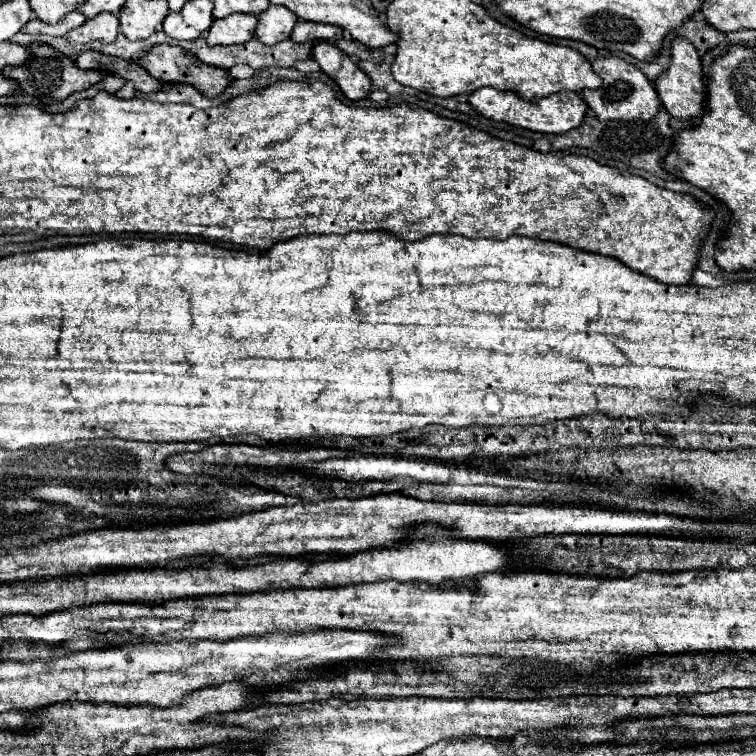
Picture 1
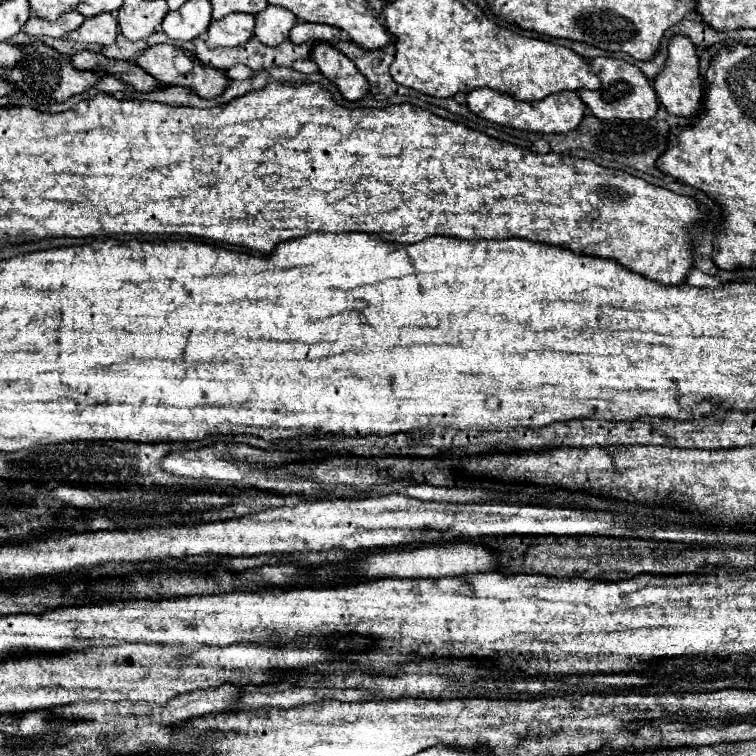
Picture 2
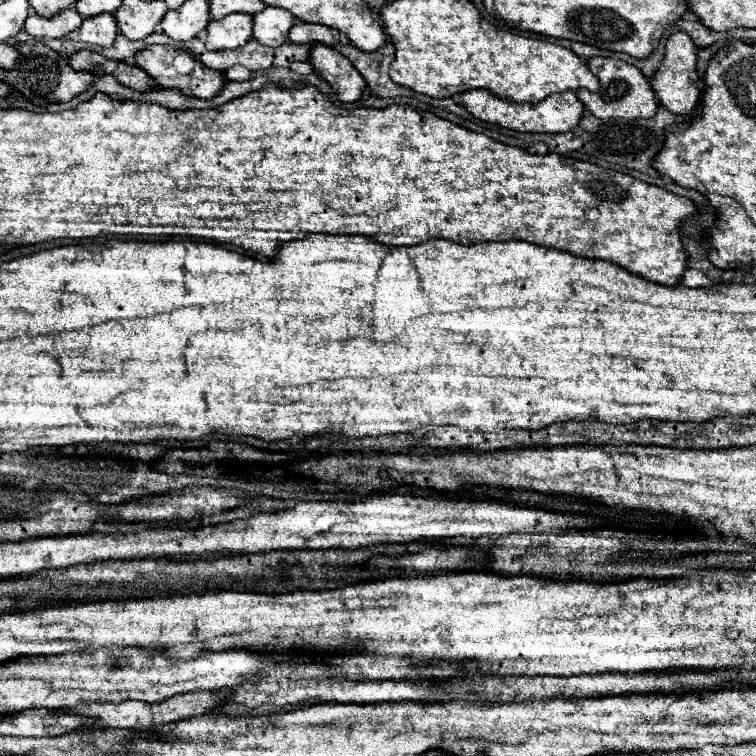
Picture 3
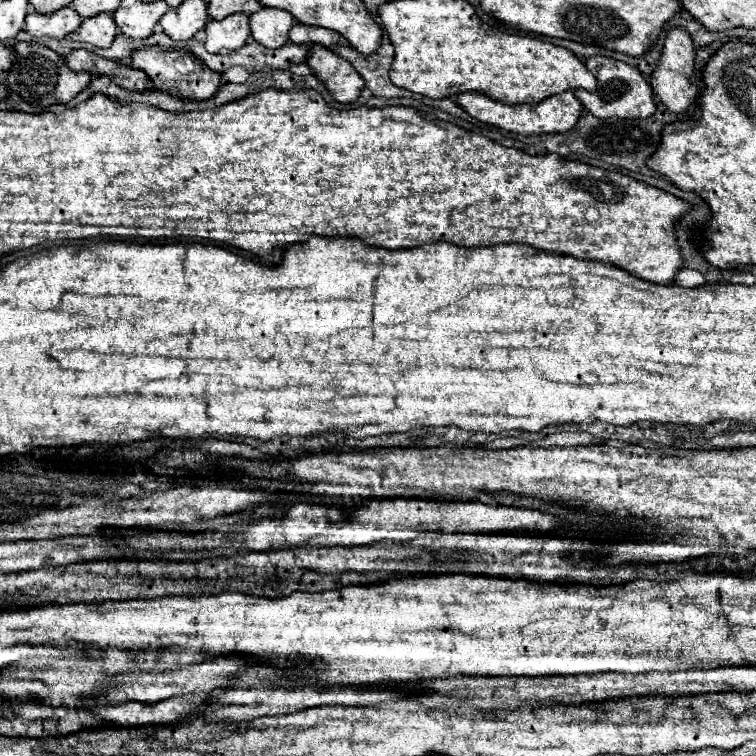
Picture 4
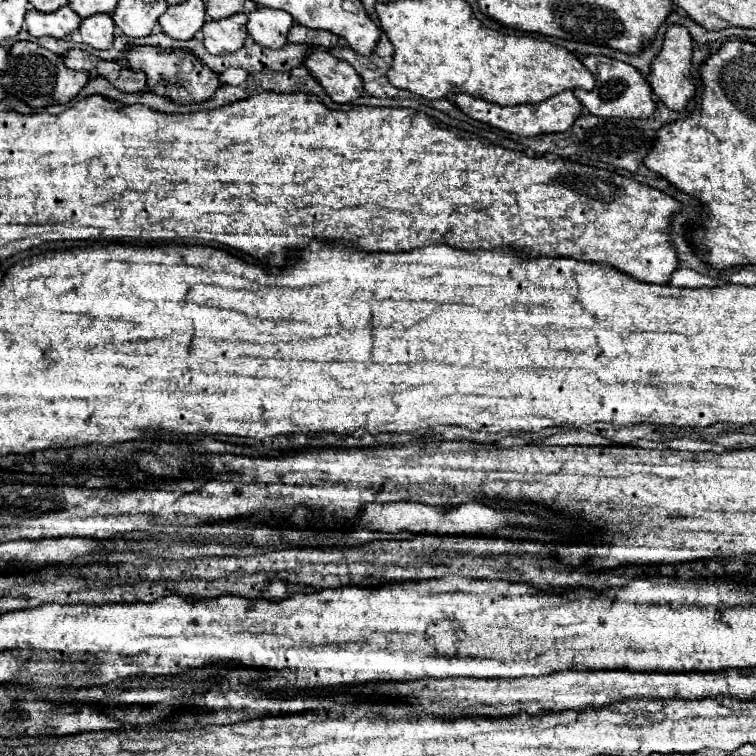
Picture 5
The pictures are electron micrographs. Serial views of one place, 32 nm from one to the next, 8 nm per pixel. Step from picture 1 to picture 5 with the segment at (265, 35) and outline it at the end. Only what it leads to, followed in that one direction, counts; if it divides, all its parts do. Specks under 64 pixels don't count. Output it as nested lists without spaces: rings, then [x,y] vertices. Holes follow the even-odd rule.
[[[258,8],[248,14],[246,28],[256,44],[266,48],[282,48],[286,44],[286,34],[292,24],[292,16],[284,10]]]

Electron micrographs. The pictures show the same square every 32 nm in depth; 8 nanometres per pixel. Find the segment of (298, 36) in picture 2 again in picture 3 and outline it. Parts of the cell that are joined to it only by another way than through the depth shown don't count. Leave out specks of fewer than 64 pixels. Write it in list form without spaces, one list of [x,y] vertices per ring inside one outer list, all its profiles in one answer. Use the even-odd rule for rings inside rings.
[[[298,22],[290,30],[290,40],[294,44],[326,44],[326,46],[336,46],[340,38],[340,32],[320,26],[320,24],[304,24]]]

